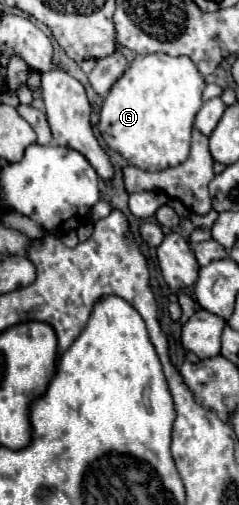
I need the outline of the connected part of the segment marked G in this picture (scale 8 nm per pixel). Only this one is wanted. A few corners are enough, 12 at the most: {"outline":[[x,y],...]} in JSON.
{"outline":[[136,56],[100,110],[140,170],[190,154],[204,78],[186,56]]}

